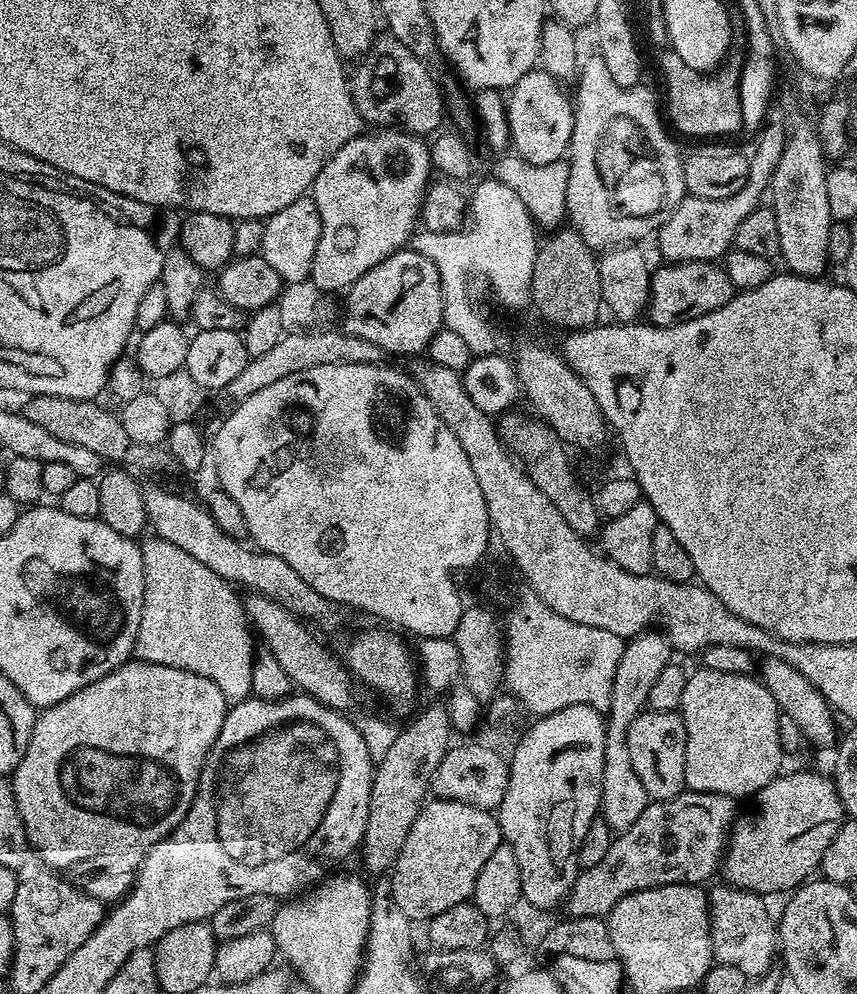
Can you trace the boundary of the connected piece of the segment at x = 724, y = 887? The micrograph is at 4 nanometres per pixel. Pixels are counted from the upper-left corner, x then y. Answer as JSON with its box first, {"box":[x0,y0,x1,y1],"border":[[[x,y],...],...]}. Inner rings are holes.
{"box":[708,882,778,978],"border":[[[720,882],[716,889],[708,892],[710,919],[712,921],[712,955],[719,963],[734,966],[750,978],[759,978],[769,971],[772,959],[778,956],[778,924],[764,905],[765,897],[745,888],[735,888],[727,882]]]}

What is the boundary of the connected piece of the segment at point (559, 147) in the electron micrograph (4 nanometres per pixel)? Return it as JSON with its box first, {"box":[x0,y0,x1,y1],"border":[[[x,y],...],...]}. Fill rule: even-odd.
{"box":[506,70,574,164],"border":[[[533,70],[527,72],[507,93],[506,105],[511,132],[511,147],[517,156],[521,156],[526,162],[542,164],[561,159],[567,153],[568,145],[572,142],[572,118],[574,115],[574,104],[563,92],[561,81],[555,80],[548,72]]]}

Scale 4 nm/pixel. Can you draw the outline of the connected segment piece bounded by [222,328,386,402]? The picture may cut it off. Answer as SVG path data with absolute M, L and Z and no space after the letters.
M328 328L325 332L303 330L284 334L266 354L253 356L247 366L222 389L232 402L250 398L250 394L258 394L266 386L278 382L278 378L287 378L289 374L298 374L302 370L310 370L314 366L342 366L343 364L378 364L385 359L386 353L374 342L366 342L366 338L355 336L343 330Z

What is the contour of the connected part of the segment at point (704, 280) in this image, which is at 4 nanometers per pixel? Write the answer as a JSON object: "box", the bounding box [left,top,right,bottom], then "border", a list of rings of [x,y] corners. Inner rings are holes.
{"box":[646,260,734,328],"border":[[[686,260],[668,262],[665,268],[652,272],[652,293],[648,295],[646,316],[651,323],[665,328],[671,324],[690,322],[694,318],[702,318],[702,314],[710,314],[726,302],[730,302],[734,289],[730,278],[724,273],[723,267],[703,260]]]}

